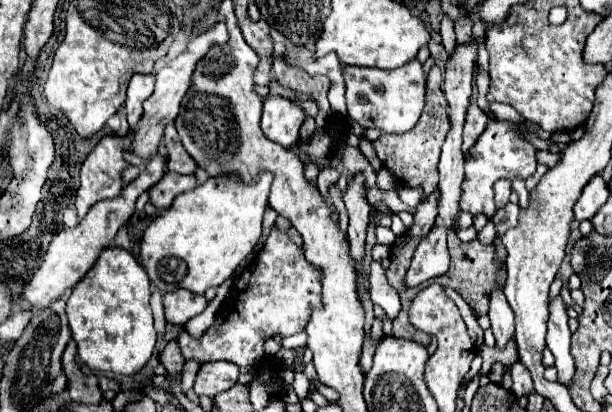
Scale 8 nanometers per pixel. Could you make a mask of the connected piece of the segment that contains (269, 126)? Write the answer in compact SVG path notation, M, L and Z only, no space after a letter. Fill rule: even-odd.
M267 96L263 106L261 128L265 136L285 148L291 148L299 140L299 130L307 114L295 102L281 96Z

